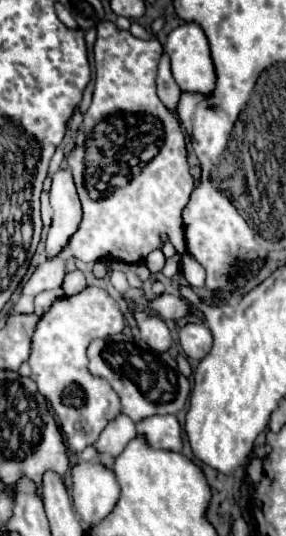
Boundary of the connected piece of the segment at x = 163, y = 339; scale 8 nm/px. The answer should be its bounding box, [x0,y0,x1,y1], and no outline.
[133,309,171,351]

